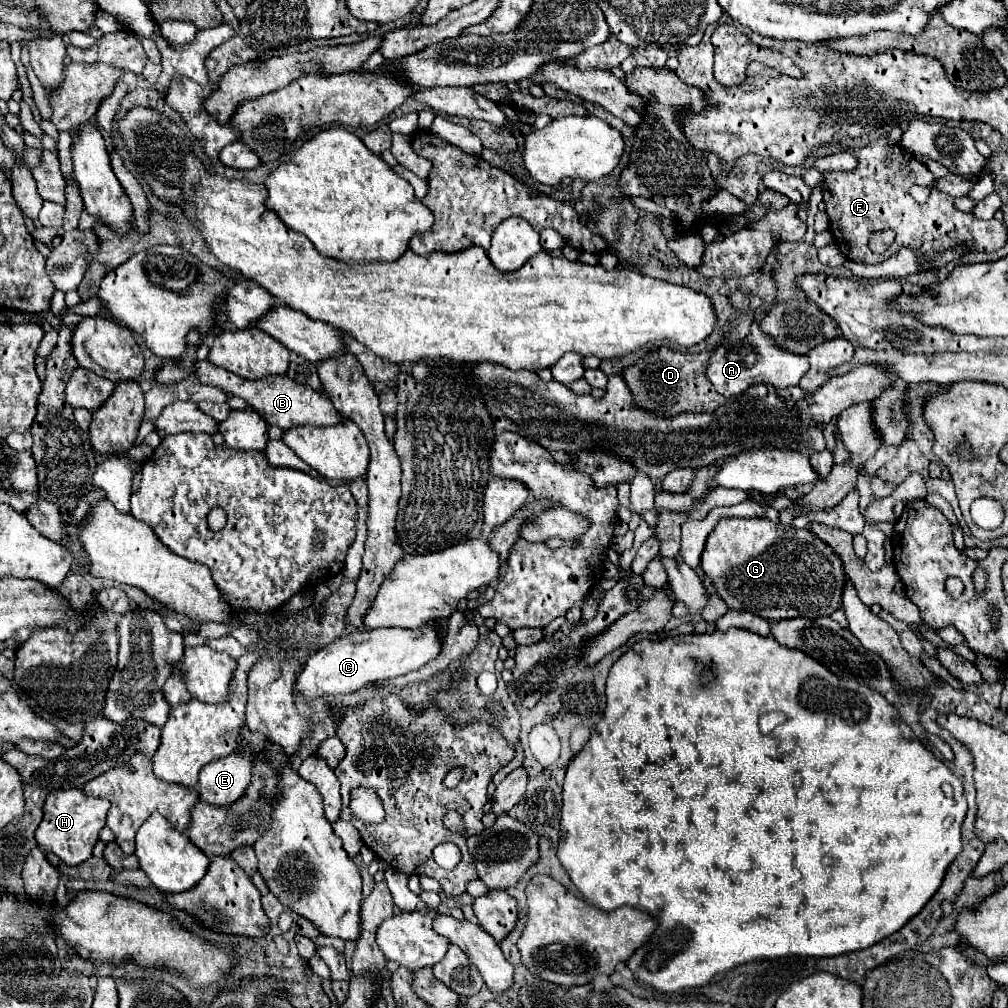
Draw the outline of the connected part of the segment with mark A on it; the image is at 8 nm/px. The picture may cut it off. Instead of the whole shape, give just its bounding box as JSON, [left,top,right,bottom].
[707,322,811,398]

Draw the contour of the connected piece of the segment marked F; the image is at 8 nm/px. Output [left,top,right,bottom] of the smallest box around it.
[821,134,1007,264]

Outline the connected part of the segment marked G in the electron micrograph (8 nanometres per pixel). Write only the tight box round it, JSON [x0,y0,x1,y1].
[701,518,843,620]

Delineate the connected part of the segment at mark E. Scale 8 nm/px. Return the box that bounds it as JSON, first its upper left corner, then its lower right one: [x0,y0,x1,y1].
[197,746,251,806]

